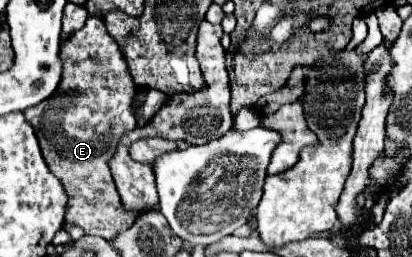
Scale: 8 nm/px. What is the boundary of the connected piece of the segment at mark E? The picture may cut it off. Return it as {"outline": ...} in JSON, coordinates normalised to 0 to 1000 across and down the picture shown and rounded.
{"outline":[[[218,62],[199,117],[160,148],[150,179],[150,241],[155,241],[155,296],[146,319],[146,350],[112,397],[73,412],[58,444],[87,506],[117,661],[131,669],[131,685],[160,732],[165,794],[160,794],[158,864],[194,879],[214,914],[245,914],[255,934],[269,938],[289,907],[311,895],[330,856],[325,833],[316,833],[296,802],[262,654],[262,630],[277,607],[291,529],[330,498],[330,459],[316,428],[316,397],[325,389],[330,335],[316,304],[306,233],[286,171],[277,163],[277,148],[267,148],[252,78],[238,62]]]}

